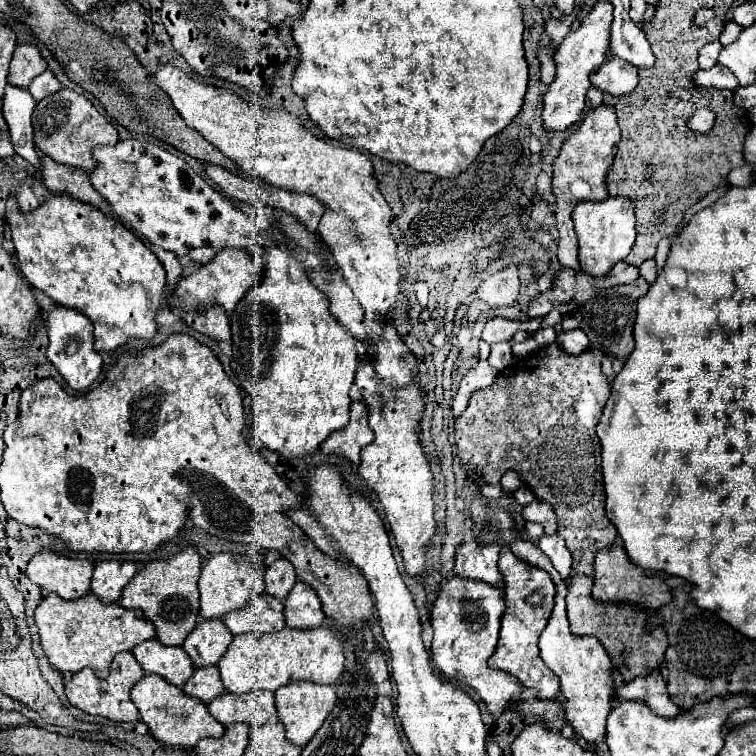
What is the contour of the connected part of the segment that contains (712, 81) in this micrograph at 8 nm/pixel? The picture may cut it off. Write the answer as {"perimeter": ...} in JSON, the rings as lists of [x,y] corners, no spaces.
{"perimeter":[[[715,64],[711,70],[697,70],[695,82],[701,86],[715,86],[715,88],[729,88],[729,90],[735,90],[737,86],[735,74],[721,64]]]}

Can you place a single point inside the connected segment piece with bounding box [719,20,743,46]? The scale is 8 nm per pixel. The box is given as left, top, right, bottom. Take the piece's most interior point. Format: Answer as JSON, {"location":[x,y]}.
{"location":[732,29]}

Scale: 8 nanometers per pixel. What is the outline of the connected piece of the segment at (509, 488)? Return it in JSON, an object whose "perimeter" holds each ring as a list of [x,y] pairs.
{"perimeter":[[[505,472],[501,478],[501,486],[505,492],[515,492],[521,486],[521,480],[517,476],[517,472]]]}

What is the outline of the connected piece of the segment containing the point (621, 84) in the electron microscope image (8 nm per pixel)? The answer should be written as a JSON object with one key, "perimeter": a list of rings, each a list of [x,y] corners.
{"perimeter":[[[609,58],[597,72],[591,74],[591,84],[611,96],[629,94],[637,82],[637,68],[619,58]]]}

